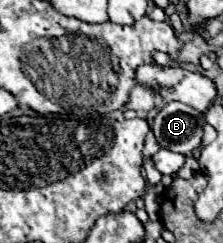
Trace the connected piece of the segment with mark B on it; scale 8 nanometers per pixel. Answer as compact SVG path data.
M167 102L151 122L151 132L161 148L189 156L201 146L205 114L183 104Z

